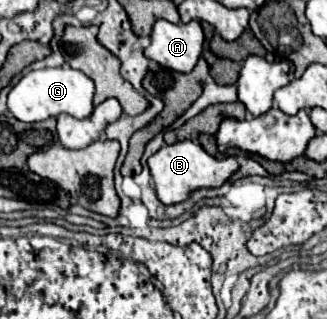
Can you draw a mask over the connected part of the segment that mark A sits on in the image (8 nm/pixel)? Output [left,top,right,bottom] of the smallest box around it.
[144,19,204,73]

